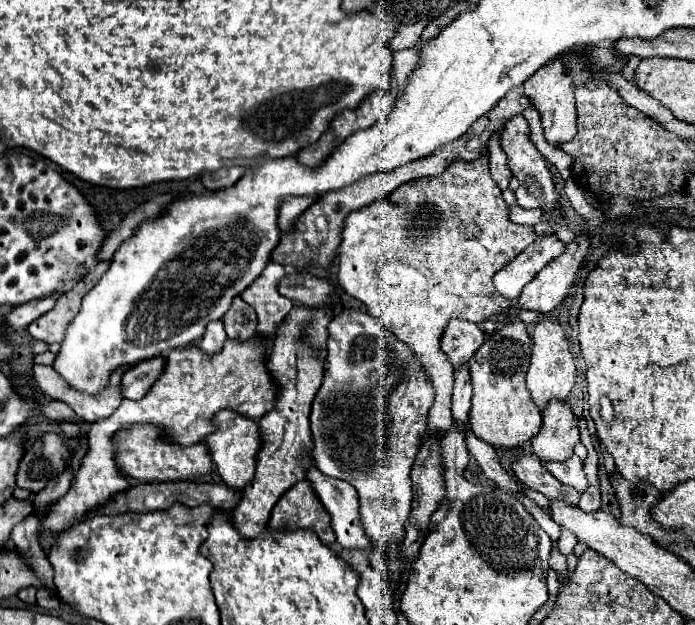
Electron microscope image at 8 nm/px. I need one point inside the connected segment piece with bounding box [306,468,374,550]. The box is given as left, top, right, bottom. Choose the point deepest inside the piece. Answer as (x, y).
(341, 502)

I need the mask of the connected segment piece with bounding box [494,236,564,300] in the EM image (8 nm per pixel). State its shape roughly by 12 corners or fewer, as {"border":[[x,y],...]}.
{"border":[[536,238],[494,274],[496,290],[516,300],[522,288],[564,254],[554,238]]}

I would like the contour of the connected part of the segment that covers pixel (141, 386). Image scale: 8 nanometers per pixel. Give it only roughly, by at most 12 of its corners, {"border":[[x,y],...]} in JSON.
{"border":[[150,358],[124,372],[122,398],[140,400],[162,374],[164,358]]}

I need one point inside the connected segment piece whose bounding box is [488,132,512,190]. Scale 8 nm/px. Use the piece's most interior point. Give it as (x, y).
(501, 173)

